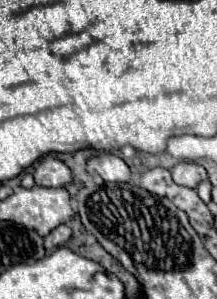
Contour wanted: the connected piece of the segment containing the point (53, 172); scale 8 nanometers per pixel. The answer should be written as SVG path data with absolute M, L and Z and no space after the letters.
M46 155L34 169L34 181L40 187L66 187L72 181L72 173L60 159Z

